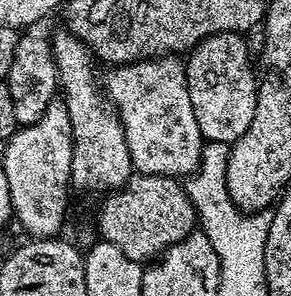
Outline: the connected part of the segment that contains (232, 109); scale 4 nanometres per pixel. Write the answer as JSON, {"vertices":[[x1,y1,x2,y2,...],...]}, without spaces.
{"vertices":[[223,31,207,35,187,52,184,72,188,78,190,103,194,105,198,127,207,142,237,143,246,129,250,129,250,121,254,121,258,75,252,72,254,55,248,52,248,43,244,39,247,38,243,34]]}

